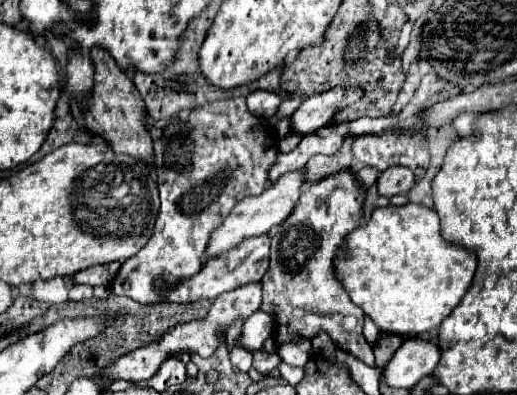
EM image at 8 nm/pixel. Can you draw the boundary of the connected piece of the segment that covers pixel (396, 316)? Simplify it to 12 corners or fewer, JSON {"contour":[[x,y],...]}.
{"contour":[[378,207],[334,273],[380,331],[438,327],[474,277],[438,213]]}

